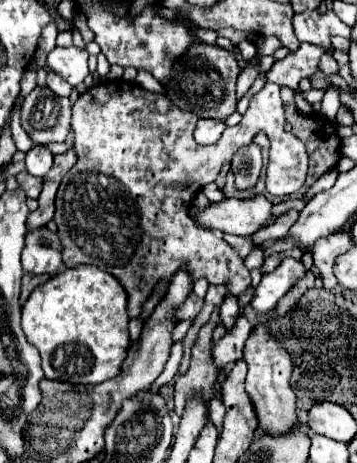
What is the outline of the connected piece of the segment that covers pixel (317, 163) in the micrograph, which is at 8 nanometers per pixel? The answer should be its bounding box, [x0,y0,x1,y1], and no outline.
[282,87,340,187]

